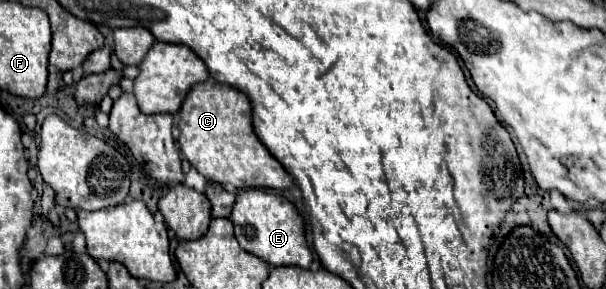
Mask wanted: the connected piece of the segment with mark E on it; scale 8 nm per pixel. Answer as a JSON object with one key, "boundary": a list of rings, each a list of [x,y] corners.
{"boundary":[[[244,190],[236,196],[230,220],[234,224],[236,240],[246,252],[252,252],[272,266],[310,268],[312,252],[304,238],[304,222],[296,212],[294,204],[288,202],[284,196],[264,190]]]}

